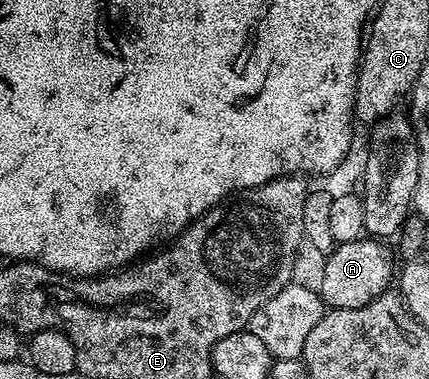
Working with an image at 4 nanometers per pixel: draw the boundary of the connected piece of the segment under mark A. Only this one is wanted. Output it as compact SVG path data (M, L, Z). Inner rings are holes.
M360 239L336 244L333 252L326 254L323 278L317 284L317 292L323 298L324 306L331 309L365 307L375 297L388 292L393 285L391 253L379 239Z

